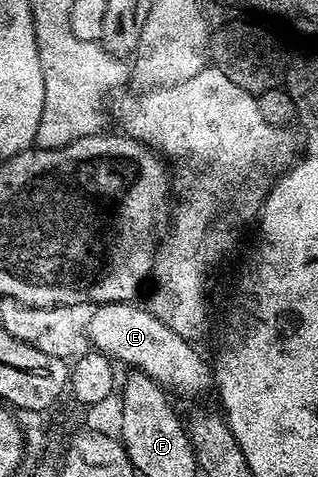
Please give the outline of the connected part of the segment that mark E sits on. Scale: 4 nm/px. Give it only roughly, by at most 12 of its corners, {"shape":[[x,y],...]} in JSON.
{"shape":[[135,302],[86,319],[98,353],[191,398],[212,389],[196,347]]}

